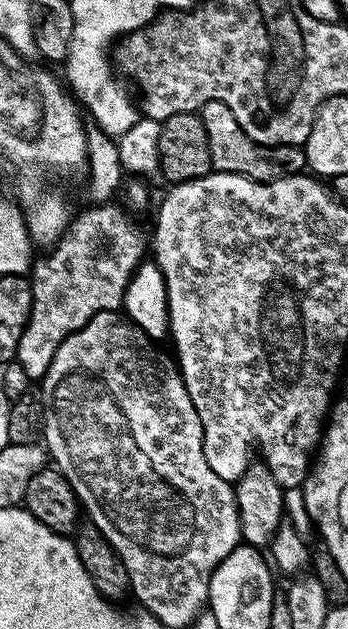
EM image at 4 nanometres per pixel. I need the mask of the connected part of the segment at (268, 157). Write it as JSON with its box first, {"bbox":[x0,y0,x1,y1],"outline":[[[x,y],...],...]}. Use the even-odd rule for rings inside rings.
{"bbox":[200,102,307,184],"outline":[[[208,102],[200,109],[200,115],[204,122],[204,130],[208,134],[210,167],[213,171],[234,172],[261,184],[276,182],[281,176],[296,176],[307,171],[305,147],[297,144],[264,146],[252,142],[252,138],[248,138],[248,134],[244,134],[244,130],[236,122],[236,114],[232,114],[232,110],[224,106],[224,102]]]}

